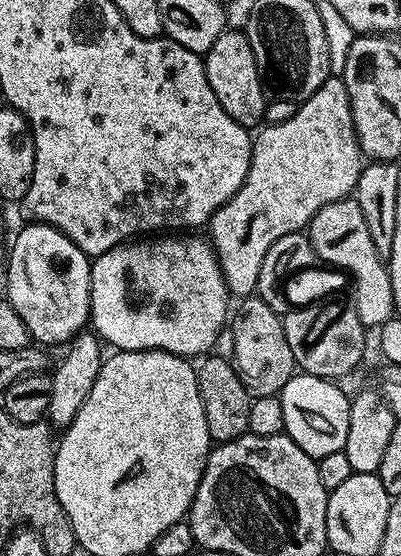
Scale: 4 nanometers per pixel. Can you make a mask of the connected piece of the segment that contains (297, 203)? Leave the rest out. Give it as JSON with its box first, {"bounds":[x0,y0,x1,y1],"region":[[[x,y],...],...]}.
{"bounds":[207,76,363,300],"region":[[[330,76],[308,100],[298,105],[291,120],[283,120],[283,124],[274,126],[266,125],[261,132],[253,138],[251,164],[239,192],[235,192],[227,204],[215,211],[207,223],[208,237],[213,243],[213,251],[217,253],[229,293],[241,300],[256,291],[259,268],[263,268],[263,256],[267,256],[271,244],[275,244],[279,236],[304,231],[319,208],[350,197],[363,165],[361,145],[353,127],[351,100],[347,96],[347,84],[341,76]]]}

